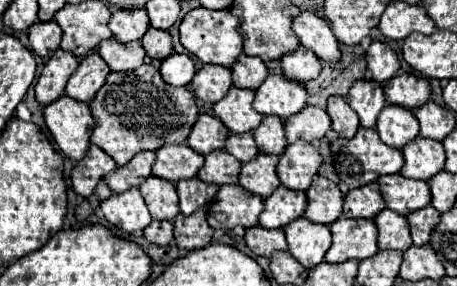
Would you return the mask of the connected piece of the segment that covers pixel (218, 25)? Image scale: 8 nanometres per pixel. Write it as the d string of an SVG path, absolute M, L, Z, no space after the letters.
M205 7L193 9L183 17L179 25L179 33L181 33L181 45L209 65L233 67L239 55L243 53L243 37L239 31L239 21L229 11L209 11Z

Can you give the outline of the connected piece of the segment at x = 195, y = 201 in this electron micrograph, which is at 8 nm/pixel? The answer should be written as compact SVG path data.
M193 179L193 181L179 181L177 185L177 195L179 195L179 207L183 215L191 215L197 209L213 203L219 187L217 185L209 185L201 179Z

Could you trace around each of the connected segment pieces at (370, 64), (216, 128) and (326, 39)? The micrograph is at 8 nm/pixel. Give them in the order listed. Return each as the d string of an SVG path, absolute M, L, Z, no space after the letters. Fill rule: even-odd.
M381 41L371 43L365 59L367 59L367 69L373 75L373 81L377 83L389 81L401 67L395 51L387 43L381 43Z
M199 115L197 123L191 129L191 135L187 139L189 147L201 155L207 155L217 149L225 149L225 139L229 137L229 129L213 117L213 115Z
M303 11L299 17L293 19L293 29L301 39L301 45L311 49L321 61L341 61L339 41L331 33L331 27L325 19L319 19L311 11Z

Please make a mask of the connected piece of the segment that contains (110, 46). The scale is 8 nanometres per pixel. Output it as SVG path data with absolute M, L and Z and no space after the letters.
M109 39L99 45L99 55L105 59L105 63L111 67L111 71L125 73L125 71L135 71L137 67L141 67L147 53L143 51L139 41L121 45L115 39Z

